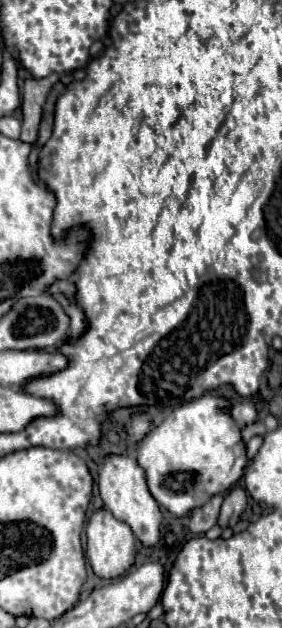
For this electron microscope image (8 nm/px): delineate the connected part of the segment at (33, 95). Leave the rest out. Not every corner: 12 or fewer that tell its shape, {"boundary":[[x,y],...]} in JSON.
{"boundary":[[27,78],[23,82],[21,140],[33,144],[45,98],[59,80]]}

